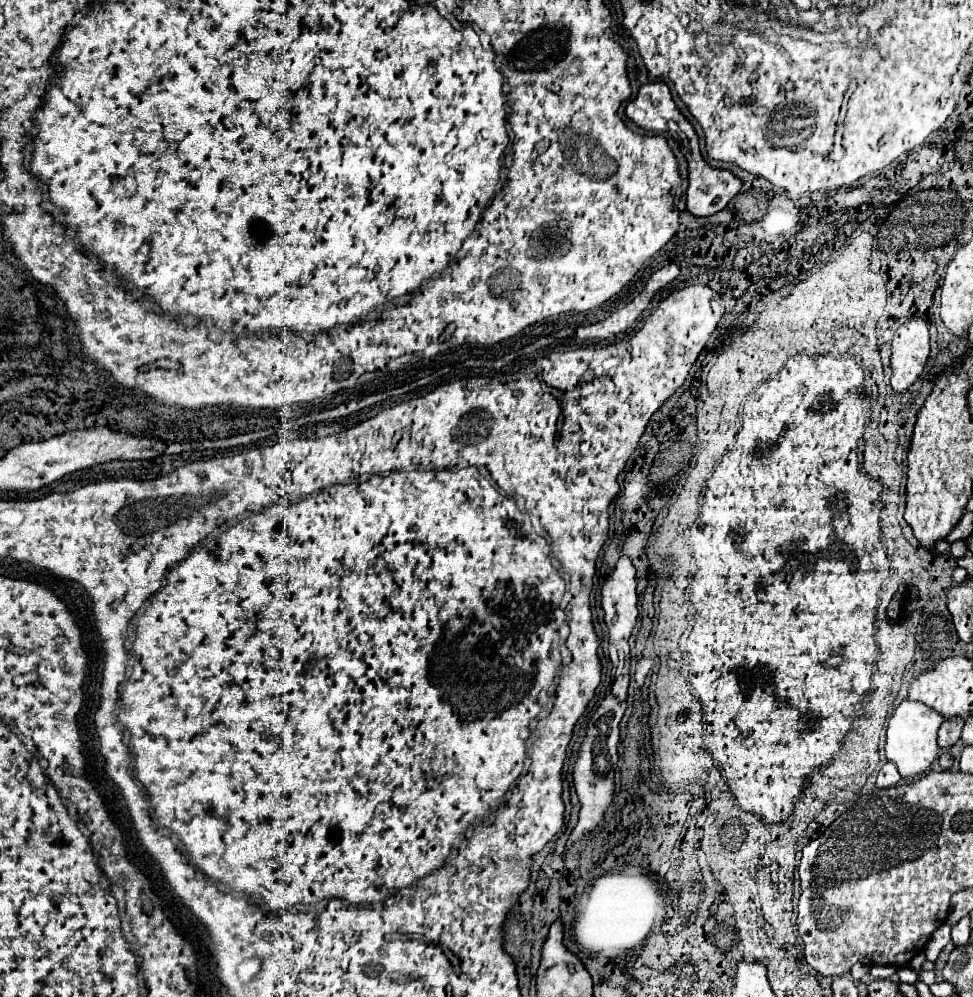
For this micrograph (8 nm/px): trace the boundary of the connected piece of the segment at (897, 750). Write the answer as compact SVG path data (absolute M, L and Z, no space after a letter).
M904 699L896 709L888 725L886 733L886 757L888 761L896 763L900 775L904 779L914 779L920 773L924 773L932 761L938 757L938 743L936 743L936 733L942 725L942 715L922 703L914 703Z

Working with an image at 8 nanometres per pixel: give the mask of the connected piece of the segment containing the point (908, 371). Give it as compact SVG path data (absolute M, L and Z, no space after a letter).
M912 319L898 327L892 339L892 377L890 385L896 393L906 391L924 371L930 353L928 325L924 319Z

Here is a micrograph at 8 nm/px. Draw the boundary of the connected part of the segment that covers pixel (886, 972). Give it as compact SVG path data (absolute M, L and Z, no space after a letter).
M870 965L870 967L868 967L868 973L870 973L874 979L888 979L890 975L896 973L896 967L894 967L894 965Z

